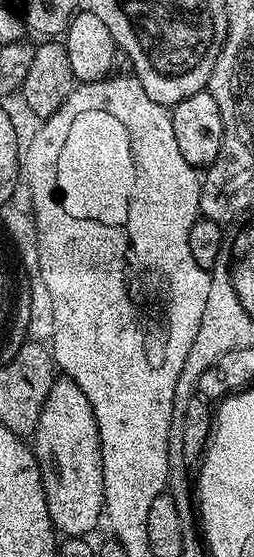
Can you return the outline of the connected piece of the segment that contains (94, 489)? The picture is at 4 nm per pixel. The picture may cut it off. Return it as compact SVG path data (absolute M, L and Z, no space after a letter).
M69 378L55 379L32 433L34 456L40 466L44 498L55 529L63 537L89 537L104 516L104 470L102 443L96 414L84 398L84 390Z

